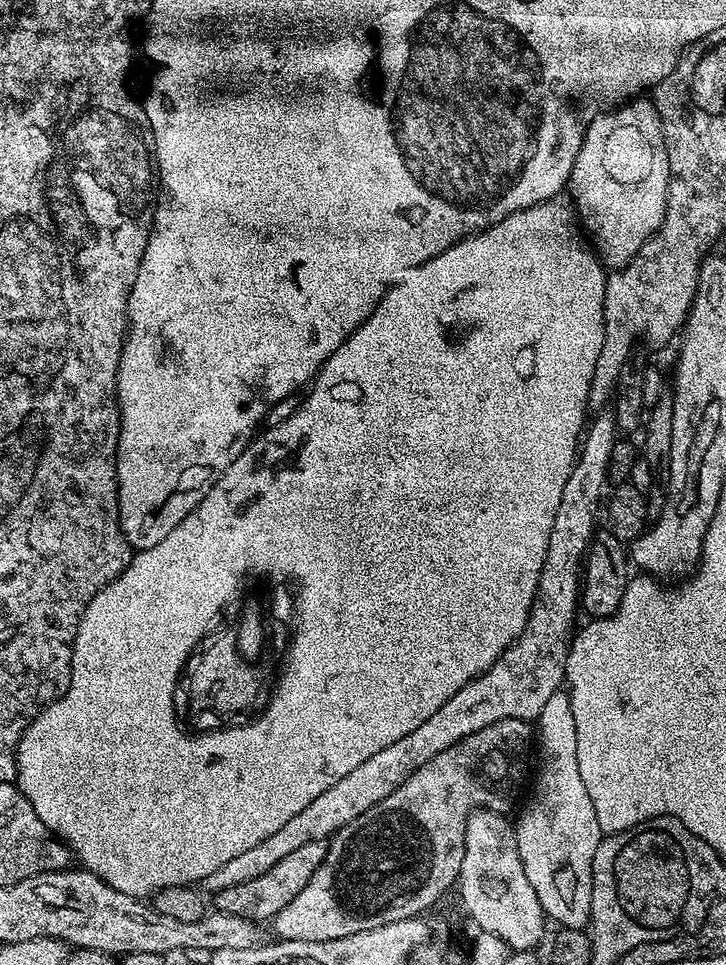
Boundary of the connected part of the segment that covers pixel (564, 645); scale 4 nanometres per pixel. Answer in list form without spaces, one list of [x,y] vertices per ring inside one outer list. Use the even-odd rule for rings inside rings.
[[[600,410],[593,416],[596,417],[593,420],[591,417],[578,445],[576,461],[570,470],[570,478],[566,478],[566,487],[562,490],[562,502],[558,502],[558,514],[554,514],[554,524],[550,526],[550,542],[546,550],[542,574],[538,582],[536,596],[532,600],[532,608],[528,612],[528,621],[520,636],[489,666],[487,672],[466,682],[466,686],[462,686],[462,690],[458,690],[458,694],[454,694],[454,698],[442,702],[442,706],[438,706],[438,710],[434,710],[434,714],[430,714],[430,718],[426,718],[426,722],[422,722],[422,726],[418,726],[418,730],[406,734],[406,738],[398,738],[398,742],[386,746],[386,750],[378,750],[378,754],[366,758],[366,762],[362,762],[362,766],[357,766],[354,770],[350,770],[350,774],[346,774],[346,778],[344,778],[344,818],[346,818],[347,824],[354,822],[354,818],[358,818],[358,814],[366,814],[366,810],[370,810],[370,806],[378,806],[378,802],[382,802],[382,798],[390,798],[390,794],[394,790],[398,790],[398,786],[402,786],[402,782],[406,782],[406,778],[410,778],[410,774],[414,774],[414,770],[418,770],[418,766],[426,766],[426,762],[430,762],[430,758],[434,758],[434,754],[442,754],[442,750],[450,750],[450,746],[454,746],[462,737],[474,734],[478,730],[486,730],[486,726],[494,726],[494,722],[503,720],[535,722],[538,714],[542,714],[542,706],[546,706],[550,694],[561,691],[562,685],[565,683],[564,671],[568,661],[570,641],[574,635],[572,623],[576,620],[576,612],[578,613],[580,603],[582,565],[588,543],[592,540],[592,533],[598,528],[595,512],[599,508],[601,511],[602,508],[602,497],[606,492],[604,484],[609,483],[610,450],[614,450],[618,439],[616,418],[611,411]]]

